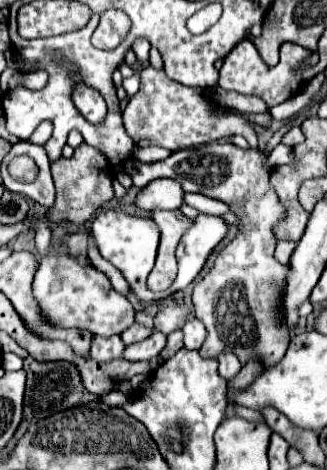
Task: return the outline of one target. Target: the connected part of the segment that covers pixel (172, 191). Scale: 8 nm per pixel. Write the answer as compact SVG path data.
M161 178L161 180L153 180L149 182L139 194L135 204L145 210L145 212L153 212L153 210L177 210L181 208L181 204L185 202L185 192L183 186L169 180L169 178Z

